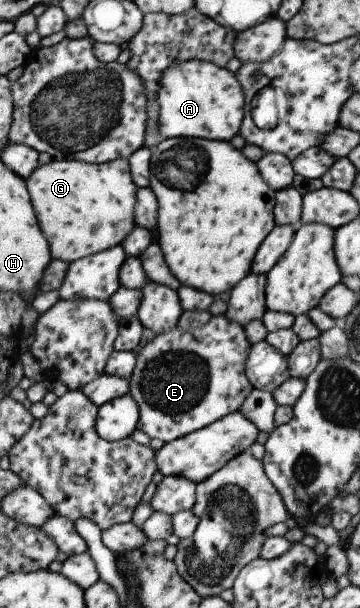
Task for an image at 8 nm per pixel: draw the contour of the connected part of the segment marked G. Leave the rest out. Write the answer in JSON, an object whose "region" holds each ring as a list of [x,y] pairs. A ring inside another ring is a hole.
{"region":[[[74,159],[51,160],[38,165],[25,185],[52,259],[71,263],[120,245],[135,227],[133,206],[138,188],[132,182],[127,159],[102,164]]]}

